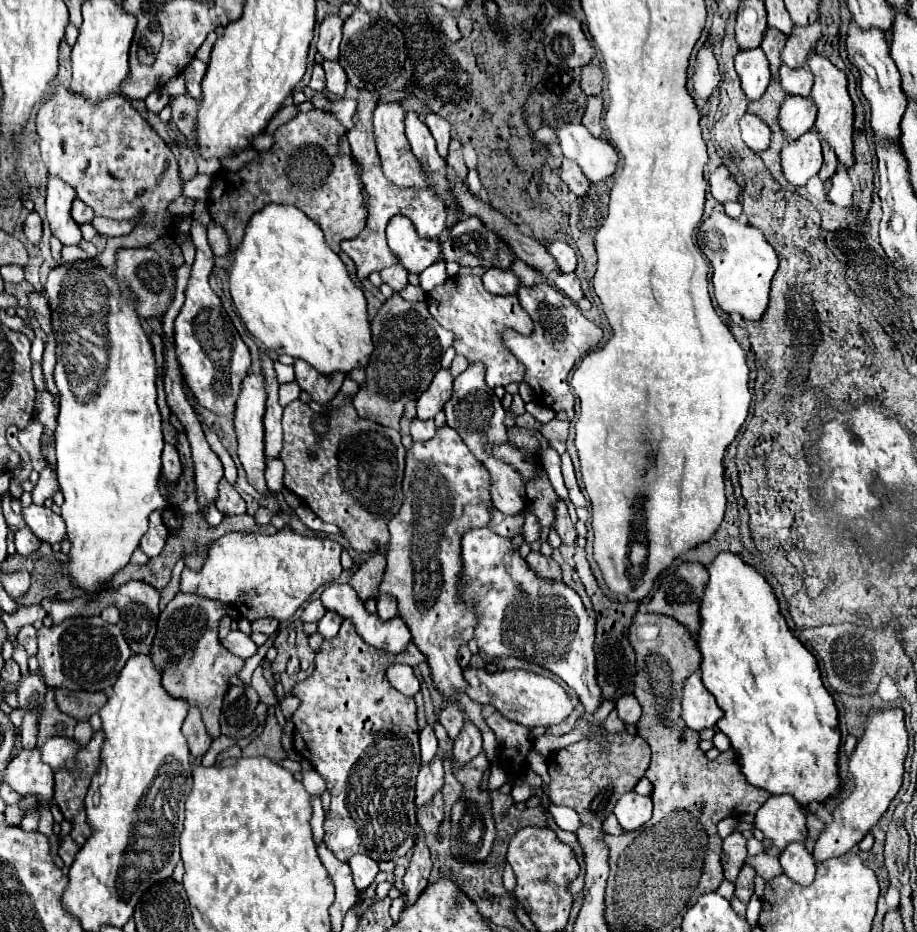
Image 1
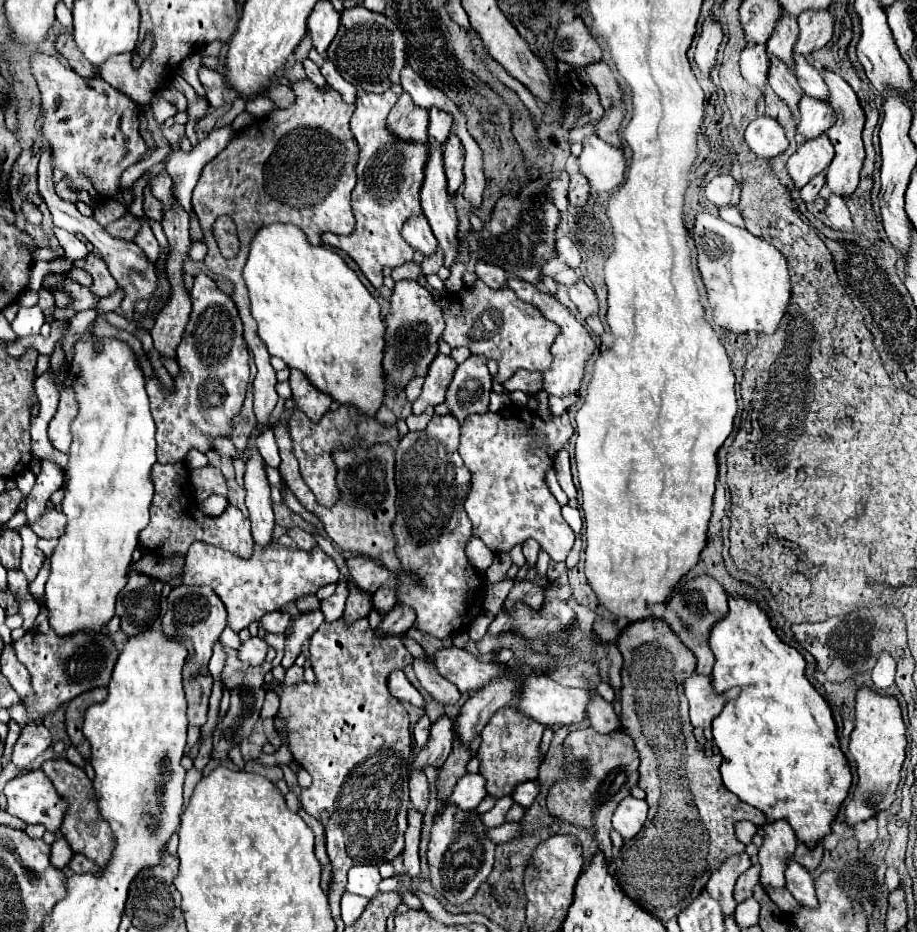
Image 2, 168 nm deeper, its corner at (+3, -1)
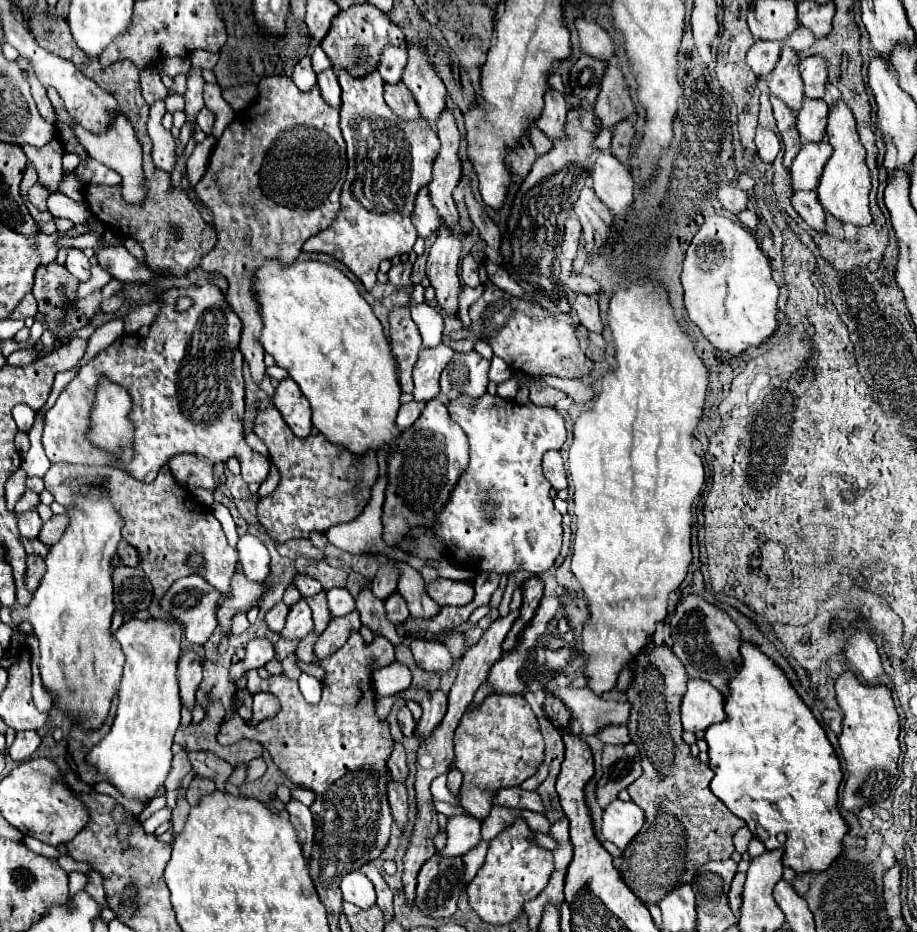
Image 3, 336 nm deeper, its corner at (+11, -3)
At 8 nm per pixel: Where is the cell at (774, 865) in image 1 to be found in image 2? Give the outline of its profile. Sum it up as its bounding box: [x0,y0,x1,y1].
[769,889,799,915]

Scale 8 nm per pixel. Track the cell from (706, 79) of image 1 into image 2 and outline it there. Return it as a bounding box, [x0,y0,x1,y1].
[695,15,723,73]

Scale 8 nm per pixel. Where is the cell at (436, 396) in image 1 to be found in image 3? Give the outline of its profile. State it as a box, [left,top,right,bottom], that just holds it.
[413,343,455,401]

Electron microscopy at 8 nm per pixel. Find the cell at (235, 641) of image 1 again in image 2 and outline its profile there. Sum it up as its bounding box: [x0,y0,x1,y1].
[239,637,269,665]

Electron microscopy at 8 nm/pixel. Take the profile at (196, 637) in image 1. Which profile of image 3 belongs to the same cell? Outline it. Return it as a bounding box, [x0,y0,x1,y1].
[161,575,219,645]

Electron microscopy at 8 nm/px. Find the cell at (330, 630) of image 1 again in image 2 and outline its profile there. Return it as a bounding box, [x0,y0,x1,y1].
[321,581,349,623]

